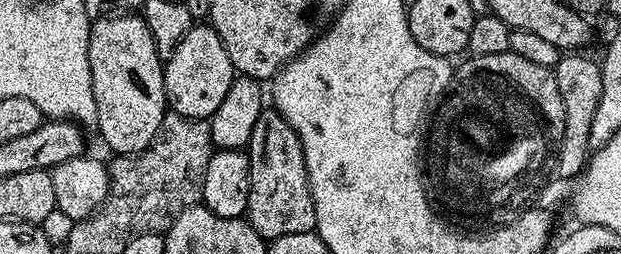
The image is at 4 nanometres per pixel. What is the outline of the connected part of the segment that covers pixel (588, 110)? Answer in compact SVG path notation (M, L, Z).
M565 53L561 60L553 68L555 81L559 81L559 97L563 97L563 113L565 114L565 128L563 137L555 151L555 163L557 159L557 175L561 179L576 180L584 172L587 166L587 160L591 155L591 146L589 138L591 137L591 121L594 120L595 109L599 106L599 99L602 96L603 73L601 72L601 63L595 58L588 59L585 53Z

